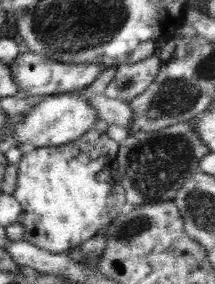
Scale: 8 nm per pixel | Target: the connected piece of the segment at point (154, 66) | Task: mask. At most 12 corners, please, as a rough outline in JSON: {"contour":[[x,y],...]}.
{"contour":[[151,55],[117,66],[104,91],[128,103],[153,82],[162,60]]}

